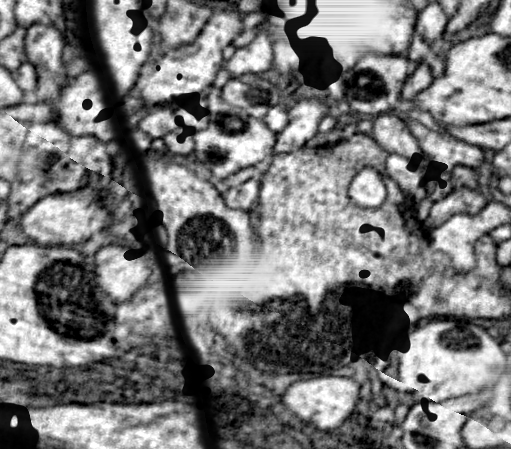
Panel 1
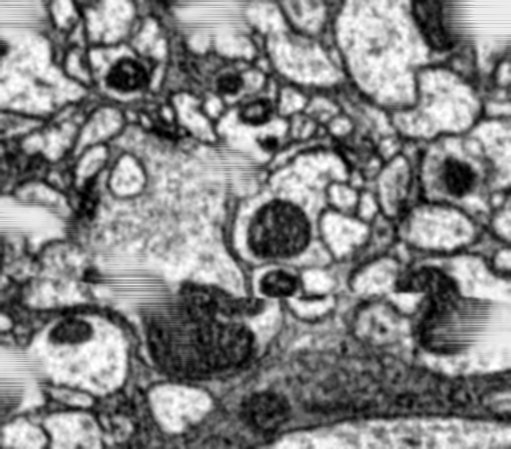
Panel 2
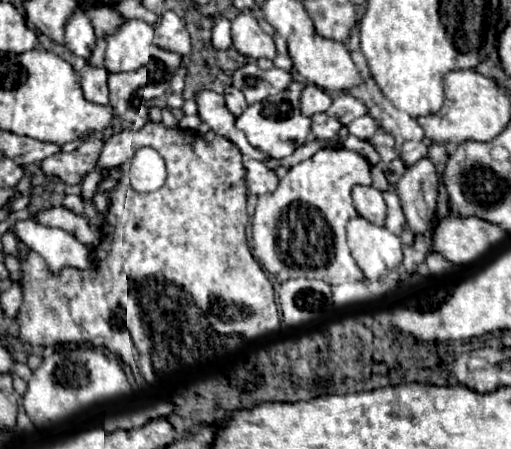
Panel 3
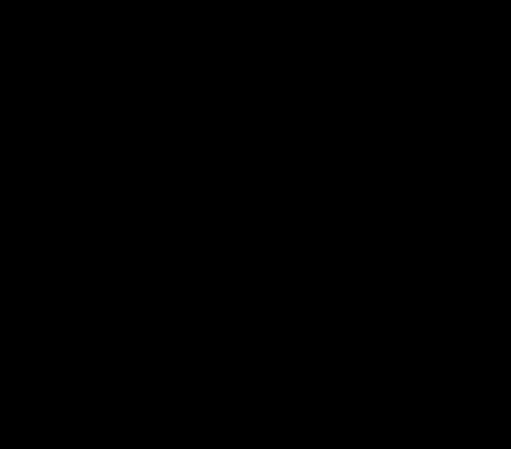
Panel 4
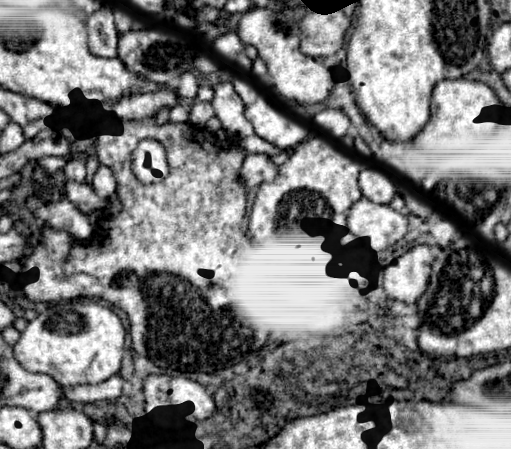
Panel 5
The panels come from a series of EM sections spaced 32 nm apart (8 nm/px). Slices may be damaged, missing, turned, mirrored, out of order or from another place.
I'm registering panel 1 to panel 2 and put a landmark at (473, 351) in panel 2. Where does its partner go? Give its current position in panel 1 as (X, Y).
(49, 341)

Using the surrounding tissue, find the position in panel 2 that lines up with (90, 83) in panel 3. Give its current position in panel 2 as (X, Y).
(71, 58)

